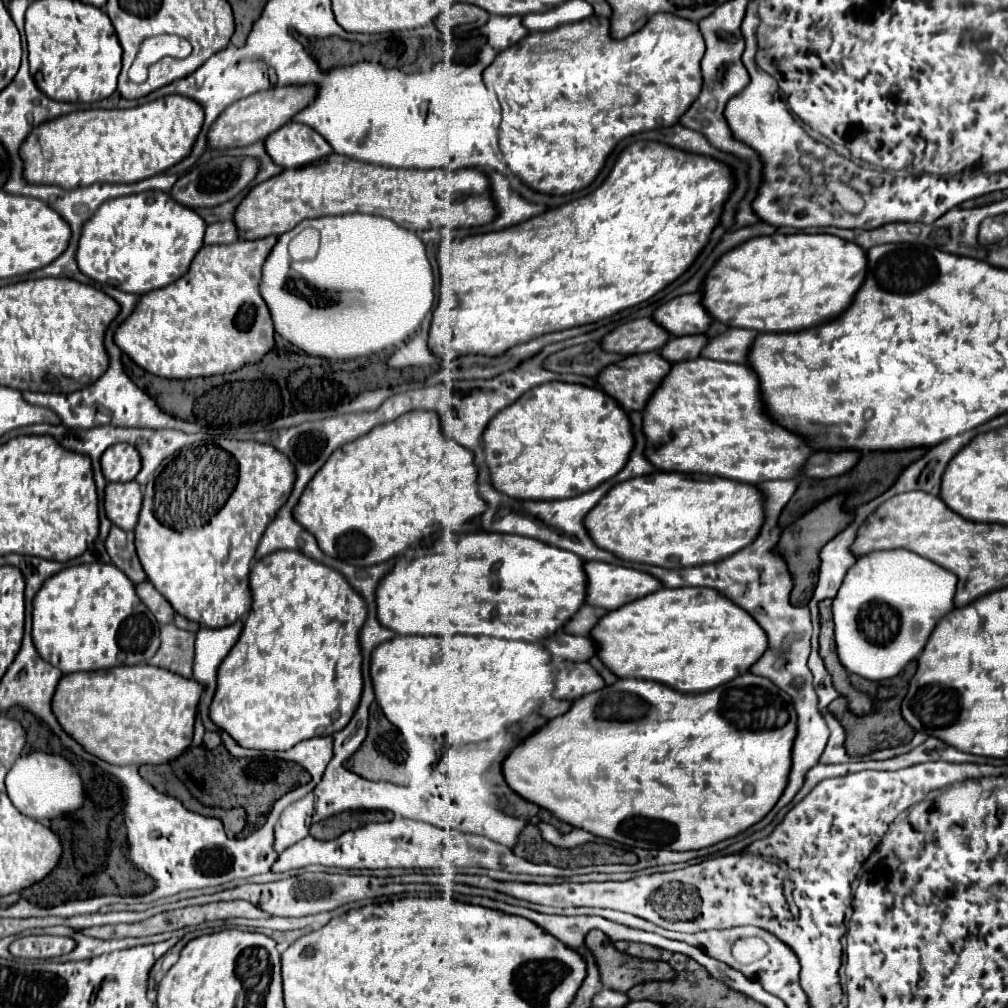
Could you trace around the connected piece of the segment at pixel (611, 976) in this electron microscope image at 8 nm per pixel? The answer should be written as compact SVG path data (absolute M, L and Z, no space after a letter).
M591 930L585 938L587 948L595 954L601 982L607 988L615 988L617 992L629 992L633 984L645 980L669 980L671 968L663 962L649 962L641 958L633 958L629 954L619 952L613 942L601 932Z

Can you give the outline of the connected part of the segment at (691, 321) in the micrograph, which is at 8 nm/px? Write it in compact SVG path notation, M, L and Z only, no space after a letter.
M683 294L655 310L653 320L673 336L703 334L711 326L711 316L703 306L703 294Z

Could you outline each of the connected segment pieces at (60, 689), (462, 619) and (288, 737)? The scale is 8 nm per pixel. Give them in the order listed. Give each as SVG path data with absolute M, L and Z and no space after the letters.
M137 664L137 666L117 666L111 670L101 670L101 672L75 672L73 676L63 676L61 684L57 686L57 692L53 696L53 712L57 716L57 720L61 720L61 726L79 742L85 746L87 752L95 754L97 758L111 762L111 764L165 764L165 762L173 762L175 758L179 758L193 742L193 732L195 732L195 716L197 716L197 704L199 698L203 694L203 686L193 680L193 678L183 678L175 672L169 672L165 668L157 668L151 664Z
M477 532L465 536L443 536L429 548L409 548L377 588L377 618L397 634L423 636L495 636L509 640L541 642L559 632L585 604L583 560L573 552L549 546L535 538L513 534Z
M281 550L265 556L251 568L251 592L253 592L253 606L247 616L247 622L243 626L243 632L237 640L237 644L231 648L227 658L223 660L219 674L217 674L217 692L211 704L211 718L213 722L229 732L241 746L245 748L257 748L257 750L289 750L297 742L315 738L315 736L331 736L337 730L343 730L349 720L353 718L359 702L361 702L361 692L363 692L363 654L361 654L361 642L359 642L359 632L367 620L367 604L359 592L351 588L351 584L345 580L341 572L335 568L329 568L297 550Z

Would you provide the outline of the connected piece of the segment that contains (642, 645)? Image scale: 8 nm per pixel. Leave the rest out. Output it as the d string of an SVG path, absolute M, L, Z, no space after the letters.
M663 588L633 604L625 604L593 628L591 638L597 644L597 654L607 668L619 678L645 678L661 682L679 692L707 692L737 674L747 672L757 658L767 650L767 636L763 628L741 606L731 604L729 598L713 588Z

